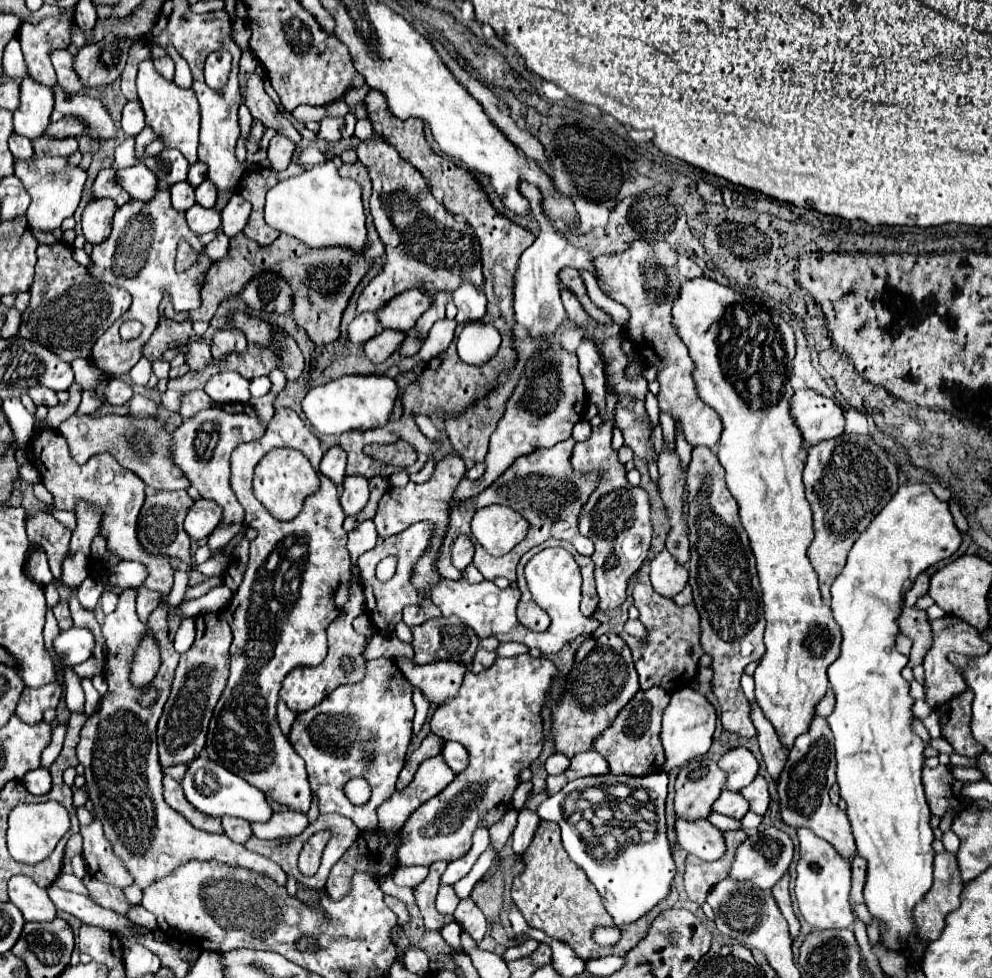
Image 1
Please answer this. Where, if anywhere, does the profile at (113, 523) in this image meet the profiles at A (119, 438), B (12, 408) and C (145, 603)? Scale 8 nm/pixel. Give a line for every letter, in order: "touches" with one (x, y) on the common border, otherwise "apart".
A: touches (98, 453)
B: touches (30, 440)
C: touches (152, 589)

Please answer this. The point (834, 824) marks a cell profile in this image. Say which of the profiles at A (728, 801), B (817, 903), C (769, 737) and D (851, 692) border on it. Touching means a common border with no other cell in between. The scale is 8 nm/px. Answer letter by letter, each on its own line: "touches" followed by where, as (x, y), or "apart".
A: apart
B: touches (825, 840)
C: touches (784, 765)
D: touches (834, 748)

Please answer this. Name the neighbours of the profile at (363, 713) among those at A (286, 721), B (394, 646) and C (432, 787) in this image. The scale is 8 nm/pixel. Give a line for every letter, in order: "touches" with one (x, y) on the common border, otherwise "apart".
A: touches (292, 725)
B: touches (381, 657)
C: touches (378, 806)

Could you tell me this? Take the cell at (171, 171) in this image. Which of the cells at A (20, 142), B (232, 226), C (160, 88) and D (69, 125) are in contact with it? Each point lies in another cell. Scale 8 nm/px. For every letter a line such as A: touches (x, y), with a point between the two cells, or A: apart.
A: apart
B: apart
C: touches (180, 152)
D: apart

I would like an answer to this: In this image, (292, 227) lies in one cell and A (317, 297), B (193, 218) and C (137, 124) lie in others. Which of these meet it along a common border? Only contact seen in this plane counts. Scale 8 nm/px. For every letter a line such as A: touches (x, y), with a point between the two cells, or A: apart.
A: touches (328, 246)
B: apart
C: apart

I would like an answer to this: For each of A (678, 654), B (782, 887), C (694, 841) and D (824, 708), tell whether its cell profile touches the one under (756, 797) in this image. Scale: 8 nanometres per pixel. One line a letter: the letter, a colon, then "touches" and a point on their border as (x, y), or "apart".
A: apart
B: apart
C: apart
D: apart

